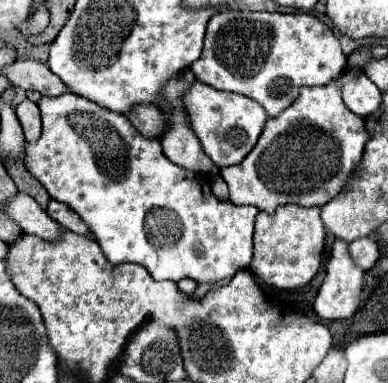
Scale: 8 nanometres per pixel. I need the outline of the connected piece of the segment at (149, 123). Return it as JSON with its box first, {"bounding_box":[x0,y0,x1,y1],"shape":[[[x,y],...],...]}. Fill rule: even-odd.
{"bounding_box":[127,104,167,138],"shape":[[[149,104],[135,106],[133,112],[129,110],[129,116],[127,118],[147,138],[161,138],[163,132],[165,132],[165,126],[167,126],[167,120],[165,120],[163,112],[155,104],[153,106],[149,106]]]}

